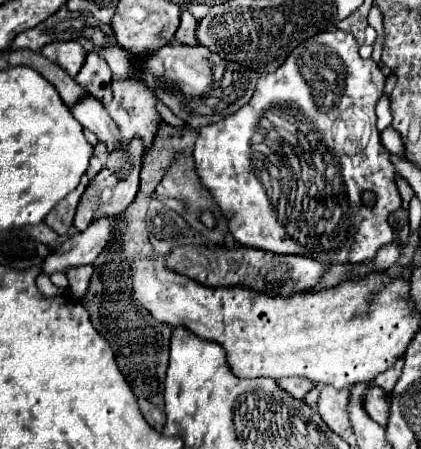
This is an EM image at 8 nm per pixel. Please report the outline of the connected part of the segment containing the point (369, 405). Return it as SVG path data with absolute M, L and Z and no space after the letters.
M370 385L364 397L364 411L374 419L378 425L388 423L388 413L390 413L390 399L384 395L384 391L378 385Z

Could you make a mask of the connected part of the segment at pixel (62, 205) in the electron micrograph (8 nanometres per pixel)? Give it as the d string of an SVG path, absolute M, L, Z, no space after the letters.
M84 175L82 181L80 181L80 185L78 185L72 193L68 193L68 195L46 215L44 223L46 223L48 227L52 227L56 235L64 235L64 233L72 227L72 219L74 219L74 213L76 213L76 205L78 205L78 201L80 201L86 185L88 185L88 177Z

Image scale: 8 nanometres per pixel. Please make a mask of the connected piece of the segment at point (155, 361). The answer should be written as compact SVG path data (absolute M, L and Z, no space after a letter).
M172 125L160 127L160 139L146 151L144 155L144 167L140 171L140 189L136 193L136 199L128 209L122 213L120 227L112 233L112 239L108 241L108 247L94 259L92 267L94 273L90 277L90 285L86 295L80 299L82 307L88 311L90 321L94 329L106 337L110 347L114 349L116 363L120 371L124 373L128 385L138 397L148 399L154 405L164 403L164 375L168 367L168 351L170 351L170 337L172 331L170 327L164 327L164 323L156 323L144 311L134 299L132 299L132 283L128 283L128 263L134 257L148 257L152 255L152 245L148 241L148 231L146 231L146 211L148 203L156 191L156 185L160 183L164 175L164 167L168 167L168 159L176 155L176 149L186 149L192 151L194 141L198 133L192 127L186 129L174 129Z

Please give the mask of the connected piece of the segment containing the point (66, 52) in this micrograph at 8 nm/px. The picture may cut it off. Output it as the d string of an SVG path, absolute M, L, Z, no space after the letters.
M56 41L48 43L44 49L40 49L40 53L54 61L56 65L64 67L64 71L68 71L68 75L74 77L84 63L86 49L76 41Z

